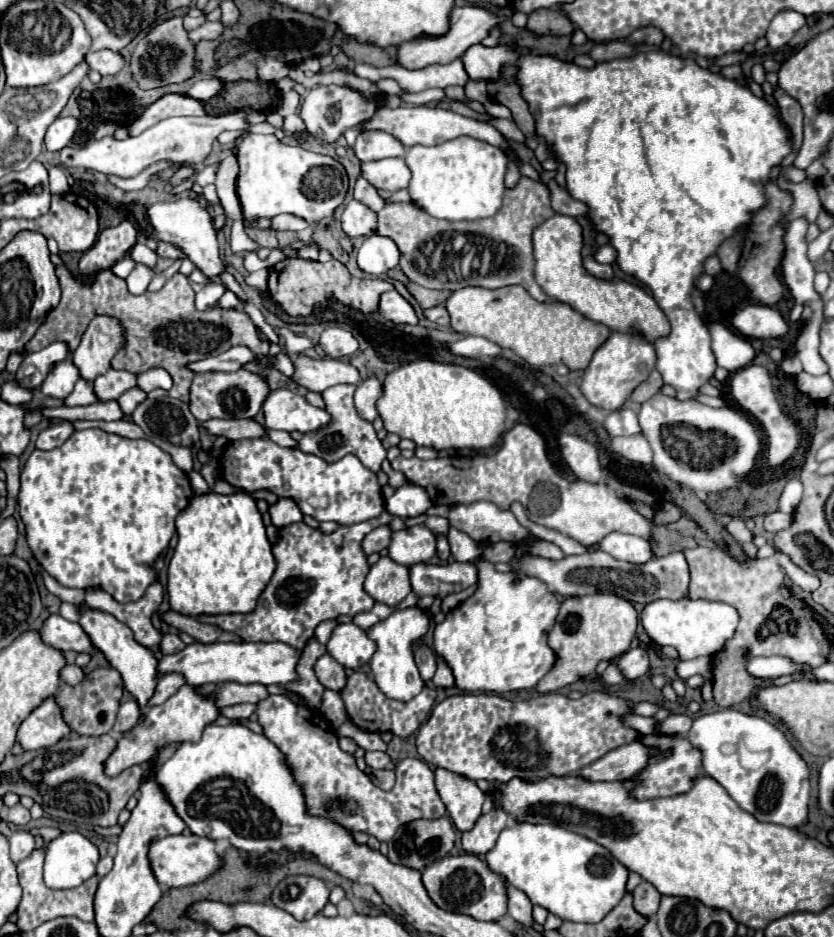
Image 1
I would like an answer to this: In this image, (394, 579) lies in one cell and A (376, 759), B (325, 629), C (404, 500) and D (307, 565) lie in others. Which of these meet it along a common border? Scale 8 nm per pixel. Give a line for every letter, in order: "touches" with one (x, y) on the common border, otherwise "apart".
A: apart
B: apart
C: apart
D: touches (364, 588)

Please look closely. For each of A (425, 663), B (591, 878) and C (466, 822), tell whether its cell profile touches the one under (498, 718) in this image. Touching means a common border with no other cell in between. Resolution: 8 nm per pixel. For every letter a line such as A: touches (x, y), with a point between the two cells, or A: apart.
A: apart
B: apart
C: touches (455, 773)

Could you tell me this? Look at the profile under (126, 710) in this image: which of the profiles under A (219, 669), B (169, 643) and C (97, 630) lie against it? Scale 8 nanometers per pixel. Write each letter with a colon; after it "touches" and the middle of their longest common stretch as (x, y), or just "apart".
A: apart
B: apart
C: touches (138, 704)

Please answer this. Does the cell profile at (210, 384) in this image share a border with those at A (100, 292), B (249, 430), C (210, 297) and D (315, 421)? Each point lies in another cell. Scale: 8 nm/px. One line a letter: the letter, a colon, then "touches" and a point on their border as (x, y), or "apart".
A: touches (189, 387)
B: touches (227, 419)
C: apart
D: touches (264, 400)

